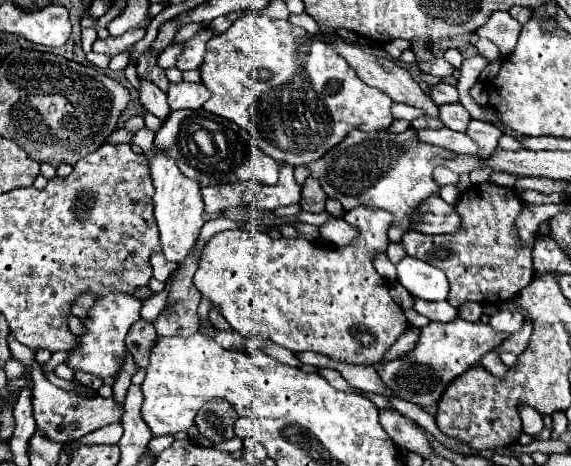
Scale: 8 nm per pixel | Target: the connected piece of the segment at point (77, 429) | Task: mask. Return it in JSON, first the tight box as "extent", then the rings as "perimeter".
{"extent":[29,360,123,444],"perimeter":[[[35,360],[29,368],[29,376],[33,380],[33,418],[35,418],[37,430],[57,444],[69,444],[97,428],[103,428],[107,424],[121,420],[123,408],[113,398],[101,398],[101,396],[81,398],[81,396],[75,396],[73,392],[61,390],[45,378],[43,368]]]}

